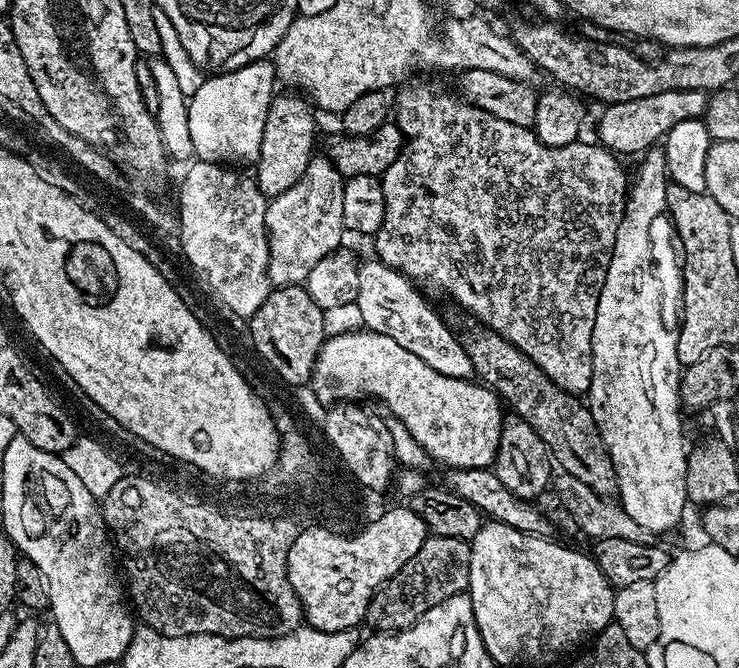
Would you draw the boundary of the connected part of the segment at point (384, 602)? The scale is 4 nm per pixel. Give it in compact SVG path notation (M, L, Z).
M429 535L422 542L422 550L384 583L370 598L364 614L366 624L380 634L391 634L409 628L414 621L422 618L426 610L446 602L446 598L461 595L468 587L470 574L471 543L462 538L446 538Z

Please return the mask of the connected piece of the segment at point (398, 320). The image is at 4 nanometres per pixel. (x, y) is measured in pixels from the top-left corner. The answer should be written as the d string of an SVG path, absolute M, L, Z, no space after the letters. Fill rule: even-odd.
M371 259L365 264L363 261L356 270L358 294L355 303L358 310L362 310L364 328L386 334L386 338L394 338L398 346L410 350L410 354L422 358L430 370L446 374L446 378L469 379L473 375L472 363L460 345L457 333L452 333L444 325L443 318L424 301L423 294L419 292L421 289L403 272L387 268L379 259Z

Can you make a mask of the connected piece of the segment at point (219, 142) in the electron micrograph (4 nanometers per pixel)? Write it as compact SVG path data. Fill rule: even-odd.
M267 59L256 60L234 71L215 73L207 77L197 94L189 99L188 114L190 119L190 138L193 139L193 155L210 164L225 166L244 166L254 164L261 152L262 131L265 130L266 114L269 112L269 102L275 95L276 89L275 65Z

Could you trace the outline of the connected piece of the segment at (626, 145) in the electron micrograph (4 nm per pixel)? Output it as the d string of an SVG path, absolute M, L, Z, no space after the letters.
M667 91L661 94L652 94L647 98L638 98L631 102L609 104L602 110L604 112L598 122L597 141L618 156L643 153L666 136L667 131L674 127L678 121L701 119L707 97L707 93L702 91Z

